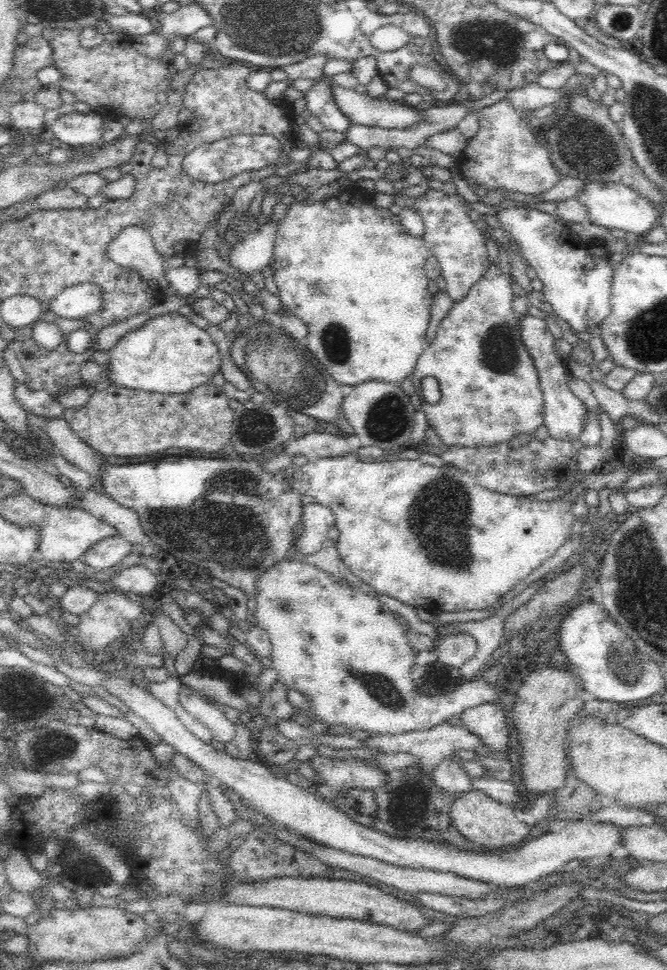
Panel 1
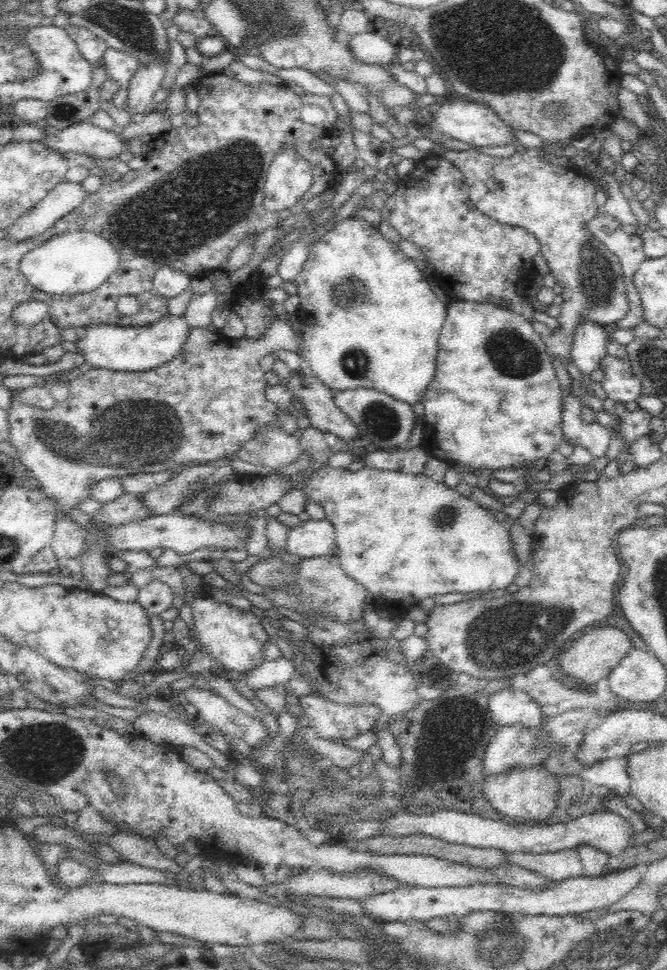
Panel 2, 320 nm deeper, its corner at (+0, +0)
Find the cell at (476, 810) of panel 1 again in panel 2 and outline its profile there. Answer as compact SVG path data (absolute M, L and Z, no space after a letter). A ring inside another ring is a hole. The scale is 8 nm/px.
M545 765L514 766L506 772L488 775L485 782L485 795L490 804L504 816L519 823L548 819L556 808L561 796L560 776Z

